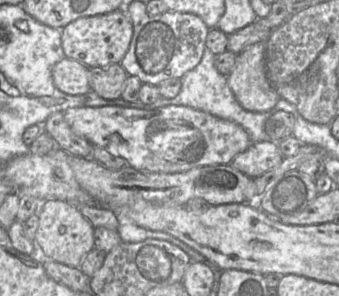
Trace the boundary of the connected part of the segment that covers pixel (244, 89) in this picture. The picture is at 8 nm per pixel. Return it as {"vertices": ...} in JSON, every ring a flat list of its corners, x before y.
{"vertices":[[257,42,237,55,235,66,228,75,228,84,239,104,248,111,266,112,281,99,270,85,265,71,266,42]]}

